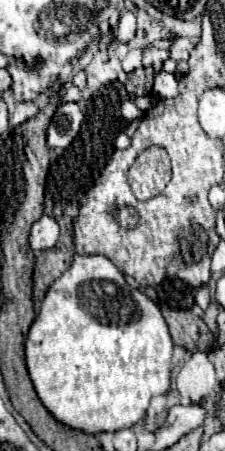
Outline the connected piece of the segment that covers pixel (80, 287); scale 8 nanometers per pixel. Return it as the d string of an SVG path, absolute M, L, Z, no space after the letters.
M92 254L92 256L74 256L72 266L52 282L52 286L46 290L46 296L42 300L42 310L38 312L38 316L34 318L25 342L25 361L30 378L34 382L34 388L42 400L42 404L48 408L48 412L52 412L52 416L56 416L56 420L60 420L62 424L68 424L70 428L88 432L88 434L98 434L98 432L116 432L122 428L130 428L134 426L144 414L146 408L150 404L150 400L156 394L166 394L170 388L170 370L172 370L172 338L166 326L166 320L160 312L160 308L138 288L134 288L134 284L128 284L126 276L102 254Z

